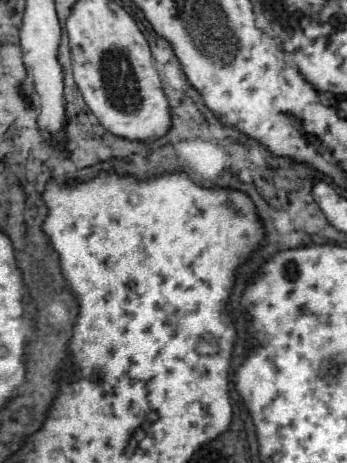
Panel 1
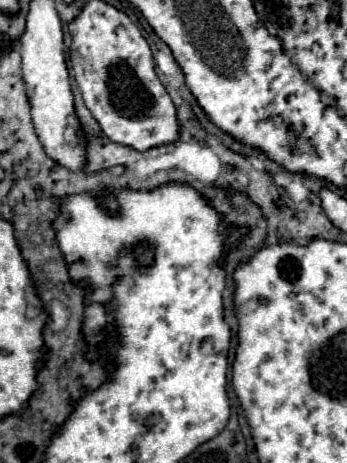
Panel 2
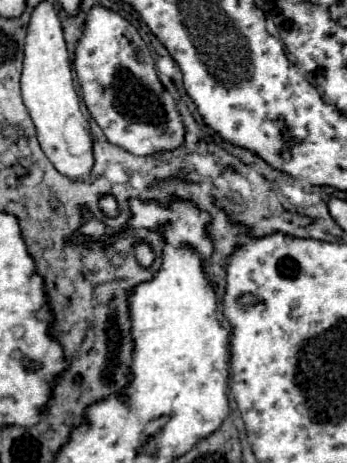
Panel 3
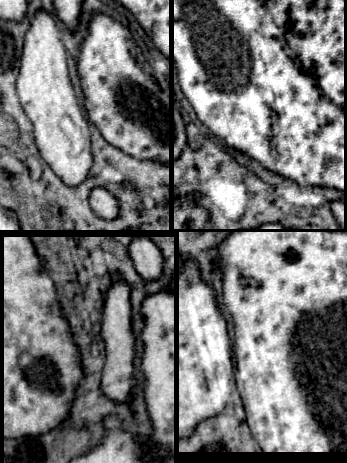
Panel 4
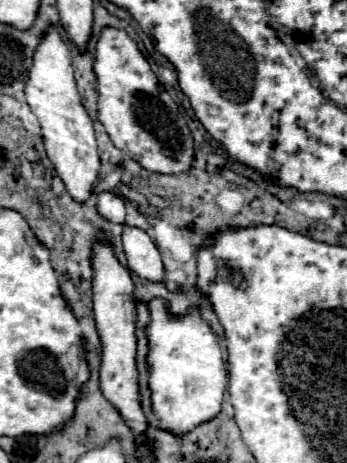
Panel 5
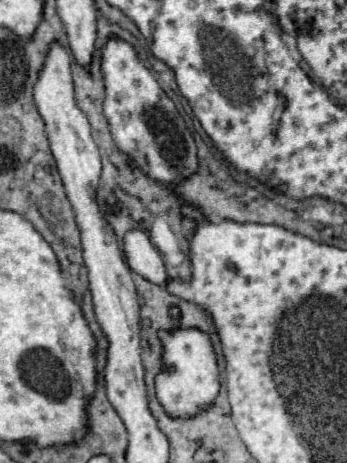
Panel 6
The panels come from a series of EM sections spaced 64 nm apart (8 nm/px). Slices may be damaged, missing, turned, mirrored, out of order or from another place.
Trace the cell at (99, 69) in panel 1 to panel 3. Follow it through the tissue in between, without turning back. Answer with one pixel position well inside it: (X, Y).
(116, 74)

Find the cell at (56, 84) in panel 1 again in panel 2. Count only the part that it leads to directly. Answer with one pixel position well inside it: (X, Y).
(51, 101)

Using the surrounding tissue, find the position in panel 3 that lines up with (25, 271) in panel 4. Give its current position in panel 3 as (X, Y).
(21, 266)

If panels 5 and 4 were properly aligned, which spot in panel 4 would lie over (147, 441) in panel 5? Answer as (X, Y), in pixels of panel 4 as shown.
(151, 446)

